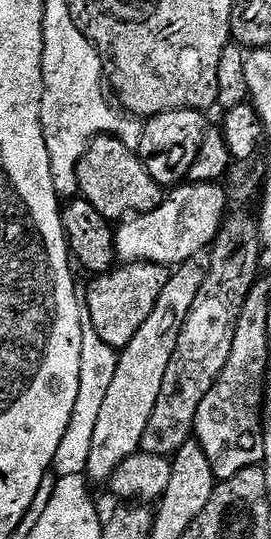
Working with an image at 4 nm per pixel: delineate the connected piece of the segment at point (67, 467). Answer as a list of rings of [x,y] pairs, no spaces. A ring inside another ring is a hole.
[[[84,320],[83,342],[81,343],[81,387],[77,395],[77,403],[73,407],[73,415],[69,419],[69,427],[65,431],[65,439],[57,446],[57,455],[53,455],[51,469],[56,474],[82,473],[86,474],[86,463],[89,451],[92,450],[93,433],[96,430],[97,418],[104,406],[105,395],[112,386],[113,377],[117,372],[120,354],[113,347],[105,344],[97,335],[93,323]]]

